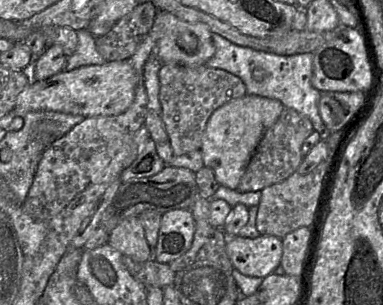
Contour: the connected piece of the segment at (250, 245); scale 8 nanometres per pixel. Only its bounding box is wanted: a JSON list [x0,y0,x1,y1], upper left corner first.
[226,235,282,278]

